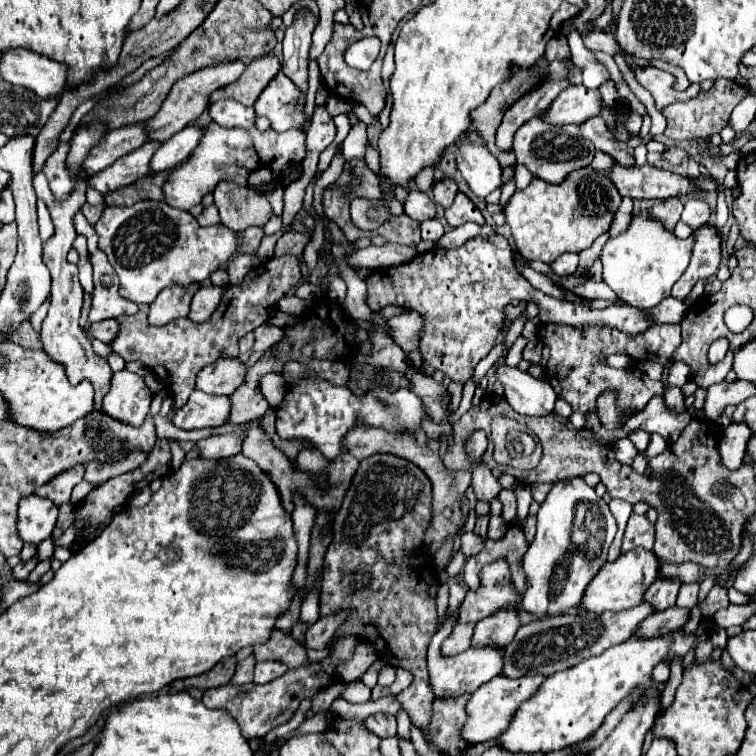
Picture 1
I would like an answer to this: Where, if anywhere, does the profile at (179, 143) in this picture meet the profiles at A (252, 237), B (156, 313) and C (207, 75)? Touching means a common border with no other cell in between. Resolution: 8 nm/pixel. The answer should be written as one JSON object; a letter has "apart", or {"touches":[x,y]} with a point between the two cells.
{"A":"apart","B":"apart","C":{"touches":[176,132]}}

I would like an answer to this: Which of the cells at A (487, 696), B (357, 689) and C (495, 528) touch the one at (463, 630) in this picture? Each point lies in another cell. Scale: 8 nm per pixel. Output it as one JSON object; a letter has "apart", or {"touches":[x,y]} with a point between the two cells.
{"A":"apart","B":"apart","C":"apart"}

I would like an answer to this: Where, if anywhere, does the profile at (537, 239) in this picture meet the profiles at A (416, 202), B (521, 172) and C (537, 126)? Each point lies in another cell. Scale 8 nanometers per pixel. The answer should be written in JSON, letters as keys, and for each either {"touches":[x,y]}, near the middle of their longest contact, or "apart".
{"A":"apart","B":{"touches":[527,185]},"C":{"touches":[563,179]}}

